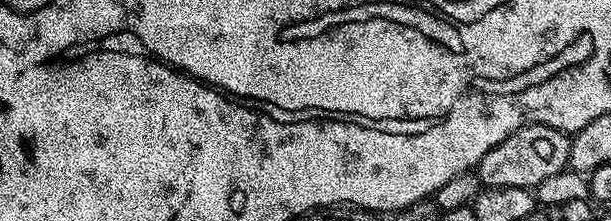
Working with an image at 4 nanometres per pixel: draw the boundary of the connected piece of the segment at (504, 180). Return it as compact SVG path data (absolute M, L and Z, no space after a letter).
M529 123L512 132L496 149L488 149L484 157L479 161L476 173L480 177L483 188L488 187L528 187L537 189L540 181L552 177L556 173L567 170L570 162L570 140L567 132L540 125Z

